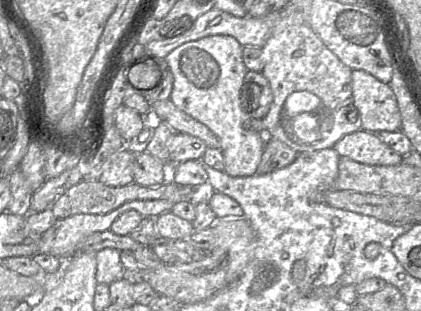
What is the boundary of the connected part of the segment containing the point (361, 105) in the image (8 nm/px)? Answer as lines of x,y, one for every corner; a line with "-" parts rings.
352,70
353,106
361,118
361,129
366,131
399,131
401,130
401,114
396,96
388,84
379,81
363,70

